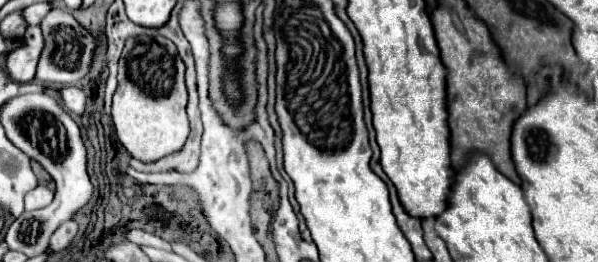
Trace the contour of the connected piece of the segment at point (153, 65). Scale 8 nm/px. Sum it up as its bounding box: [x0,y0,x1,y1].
[113,36,189,162]

